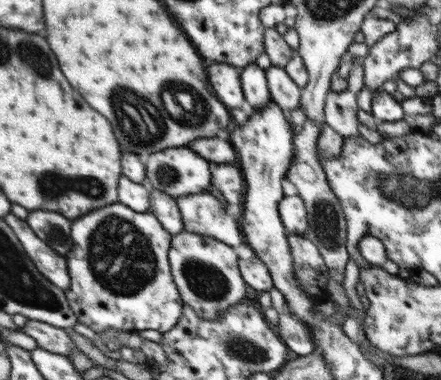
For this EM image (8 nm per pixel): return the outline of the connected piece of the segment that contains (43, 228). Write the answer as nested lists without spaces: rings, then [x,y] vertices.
[[[31,211],[25,219],[27,225],[61,256],[69,253],[73,247],[71,239],[72,220],[49,211]]]

